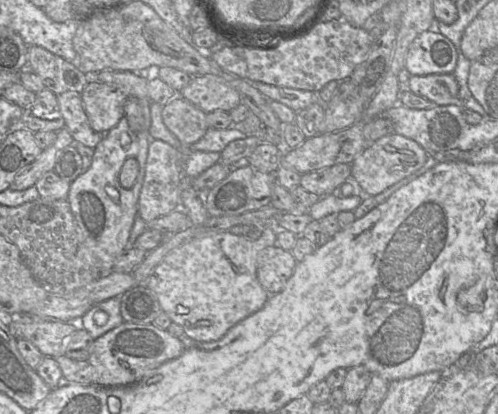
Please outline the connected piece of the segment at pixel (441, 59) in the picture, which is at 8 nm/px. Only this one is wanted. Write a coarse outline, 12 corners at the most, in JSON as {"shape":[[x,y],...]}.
{"shape":[[427,30],[409,45],[412,76],[451,74],[457,53],[442,34]]}

